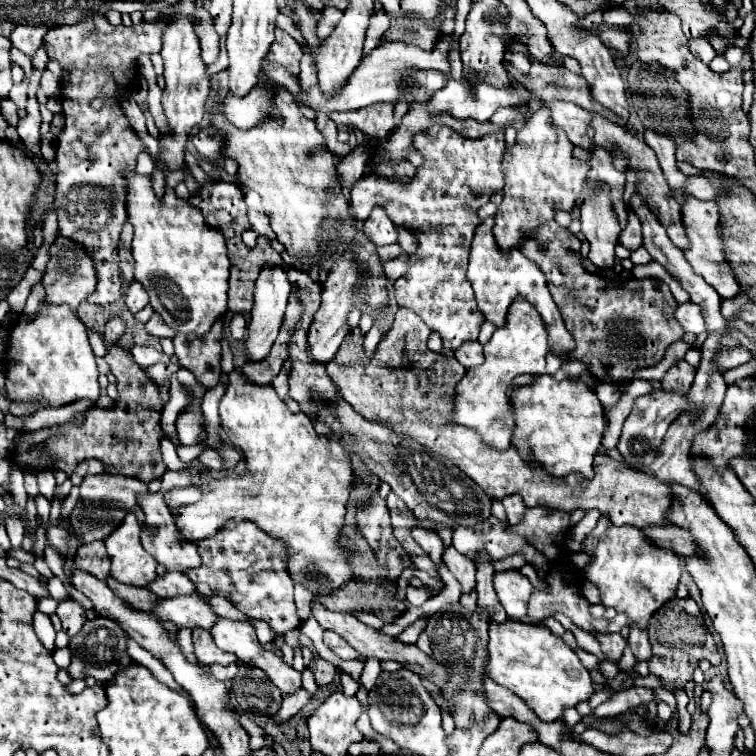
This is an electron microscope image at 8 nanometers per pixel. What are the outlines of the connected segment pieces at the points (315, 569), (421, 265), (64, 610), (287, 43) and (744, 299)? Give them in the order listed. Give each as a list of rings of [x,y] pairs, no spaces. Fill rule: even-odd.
[[[234,368],[226,380],[226,392],[220,400],[220,422],[228,436],[228,440],[238,450],[242,450],[248,462],[248,474],[242,478],[202,478],[200,474],[192,474],[192,480],[204,480],[206,494],[200,502],[180,508],[180,516],[176,518],[176,526],[184,540],[202,540],[212,536],[218,528],[224,526],[226,520],[252,520],[264,532],[274,538],[286,542],[290,564],[288,570],[294,578],[308,578],[312,574],[326,574],[332,578],[334,588],[342,582],[350,580],[354,572],[348,568],[346,554],[338,548],[338,534],[344,524],[344,506],[348,502],[348,494],[354,482],[348,452],[324,434],[314,430],[314,422],[302,412],[290,412],[288,406],[278,398],[272,384],[256,384],[248,380],[240,368]]]
[[[438,124],[432,126],[432,136],[416,136],[416,150],[424,156],[424,164],[414,174],[410,186],[400,186],[382,176],[368,176],[358,180],[350,190],[350,214],[356,220],[366,220],[374,204],[384,206],[388,216],[396,220],[396,224],[410,228],[420,244],[418,250],[408,256],[408,272],[406,276],[394,282],[396,302],[398,306],[412,308],[430,330],[438,332],[446,350],[456,350],[468,340],[476,340],[480,332],[480,324],[484,322],[482,312],[476,306],[472,286],[466,280],[466,266],[474,230],[480,224],[476,210],[488,202],[490,194],[502,190],[504,172],[502,172],[502,156],[504,156],[504,132],[486,134],[482,138],[454,138],[454,132],[438,132]]]
[[[72,598],[60,602],[56,614],[60,616],[60,620],[62,620],[62,630],[64,630],[68,636],[78,634],[80,628],[82,628],[82,624],[86,622],[86,610],[84,610],[84,606],[82,606],[80,602],[72,600]]]
[[[276,30],[276,40],[274,40],[270,50],[274,52],[274,54],[268,54],[268,58],[272,62],[278,62],[278,64],[286,66],[292,74],[298,74],[298,64],[300,64],[300,58],[302,58],[302,50],[288,32]]]
[[[740,286],[739,294],[732,300],[722,300],[721,302],[721,314],[726,321],[730,321],[739,312],[740,307],[751,301],[747,294],[744,286]]]

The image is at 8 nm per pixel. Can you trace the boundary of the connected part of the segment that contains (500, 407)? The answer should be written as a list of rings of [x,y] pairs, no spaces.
[[[520,296],[512,302],[510,312],[506,316],[506,324],[492,334],[488,344],[484,344],[484,364],[474,370],[466,370],[464,378],[458,382],[452,422],[478,430],[484,442],[492,444],[498,450],[508,448],[514,432],[512,404],[510,404],[512,380],[520,374],[544,372],[546,354],[548,354],[546,324],[540,318],[538,310]]]

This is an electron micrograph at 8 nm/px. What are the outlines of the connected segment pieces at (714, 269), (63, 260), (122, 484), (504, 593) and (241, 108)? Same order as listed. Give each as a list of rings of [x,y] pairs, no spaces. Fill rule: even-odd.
[[[682,194],[684,196],[684,204],[682,204],[682,224],[686,230],[686,236],[690,240],[690,248],[684,250],[686,260],[692,264],[694,272],[700,274],[708,284],[712,284],[712,288],[716,288],[716,292],[720,294],[720,298],[732,298],[738,292],[738,282],[734,280],[734,276],[730,274],[730,266],[724,264],[724,250],[722,250],[722,238],[718,236],[718,206],[714,200],[700,200],[694,198],[690,194]]]
[[[84,246],[76,250],[64,248],[62,254],[52,254],[46,272],[44,272],[44,290],[46,302],[50,304],[68,304],[72,310],[78,308],[96,290],[96,268]],[[76,252],[76,260],[74,260]]]
[[[88,474],[84,476],[82,484],[80,484],[80,500],[72,512],[72,532],[78,534],[84,542],[92,542],[92,540],[104,540],[108,536],[108,532],[112,532],[112,528],[116,528],[116,524],[124,518],[124,512],[136,512],[138,520],[142,522],[142,512],[140,506],[136,504],[136,496],[146,492],[146,484],[142,484],[136,478],[128,478],[128,476],[120,476],[120,474]],[[96,514],[102,516],[110,516],[110,520],[98,520]]]
[[[518,570],[498,572],[494,588],[508,618],[522,620],[528,614],[528,598],[532,594],[532,584],[526,576],[522,576]]]
[[[256,84],[250,94],[238,98],[228,94],[224,100],[224,114],[236,128],[252,128],[264,116],[274,114],[272,108],[272,88],[266,84]]]

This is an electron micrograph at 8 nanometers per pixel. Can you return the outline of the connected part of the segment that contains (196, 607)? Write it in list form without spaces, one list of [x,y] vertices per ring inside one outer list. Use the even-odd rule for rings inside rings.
[[[196,594],[192,596],[174,596],[174,598],[158,598],[154,602],[152,614],[160,620],[172,622],[178,628],[204,628],[208,630],[212,626],[212,620],[216,620],[216,614],[212,608],[202,602]]]

